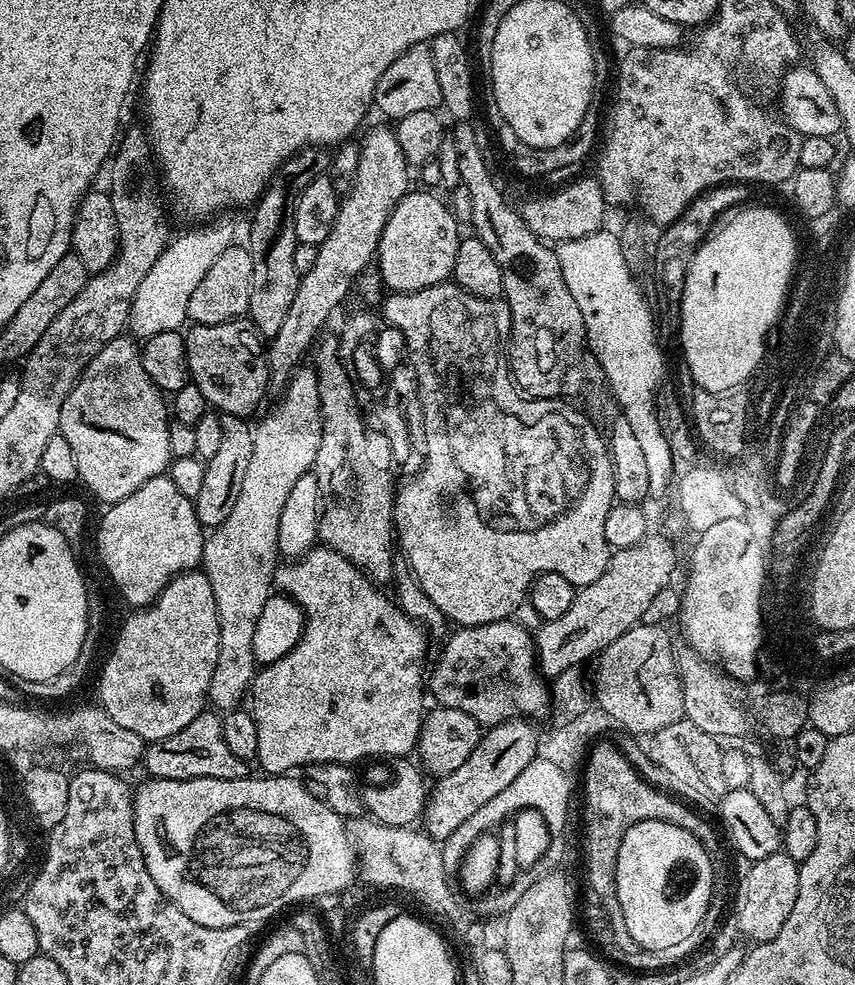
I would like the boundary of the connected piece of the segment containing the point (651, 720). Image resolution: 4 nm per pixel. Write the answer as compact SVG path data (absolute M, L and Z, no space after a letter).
M644 625L634 626L632 633L627 635L626 640L630 642L628 647L624 646L626 642L621 637L603 649L595 661L597 664L596 672L592 674L592 689L595 703L602 708L605 717L612 722L614 720L630 732L649 736L663 726L683 719L684 700L676 662L676 648L672 646L669 634L660 626Z

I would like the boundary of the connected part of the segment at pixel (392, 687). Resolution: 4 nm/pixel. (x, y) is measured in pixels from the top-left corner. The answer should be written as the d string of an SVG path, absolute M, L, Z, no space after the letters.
M313 546L295 562L284 562L277 567L274 584L283 595L289 596L292 601L304 611L304 632L300 641L282 658L272 664L263 665L257 671L250 689L250 713L258 730L258 748L255 759L268 774L288 774L292 768L307 769L310 764L347 764L359 765L359 760L368 760L371 756L392 756L404 758L415 749L416 740L420 736L420 727L424 721L426 703L426 668L420 663L428 652L429 637L424 628L401 611L400 605L381 590L373 581L369 580L360 569L350 563L341 552L336 552L327 546Z

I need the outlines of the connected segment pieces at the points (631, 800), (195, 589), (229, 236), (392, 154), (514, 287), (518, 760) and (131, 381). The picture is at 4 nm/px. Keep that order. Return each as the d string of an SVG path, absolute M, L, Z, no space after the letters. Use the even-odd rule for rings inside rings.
M596 742L587 751L582 764L584 770L584 847L583 859L590 856L614 856L622 846L622 838L630 826L643 820L666 818L674 826L682 826L682 830L690 830L698 842L707 850L712 859L712 898L719 902L724 896L724 884L720 875L724 872L724 848L721 837L699 816L695 807L689 806L683 799L655 788L648 780L640 777L640 772L612 744ZM720 840L721 844L720 845ZM724 847L724 848L723 848Z
M203 570L182 572L159 592L156 599L147 608L141 608L131 614L133 616L125 618L124 625L121 626L120 633L117 634L116 641L112 644L112 653L109 654L108 661L105 662L104 669L100 672L98 704L107 716L114 718L114 722L118 722L118 726L126 726L126 730L134 730L134 734L138 734L146 742L170 738L170 734L178 734L178 730L182 730L182 726L190 726L190 722L194 722L194 718L198 718L198 714L205 711L206 705L209 703L210 678L214 674L214 666L218 662L218 638L220 637L218 634L218 610L214 602L214 590L210 587L210 578Z
M232 220L204 222L193 232L184 232L173 239L162 250L158 262L146 270L146 278L138 286L132 299L132 309L128 315L128 328L136 338L147 338L163 332L174 332L185 327L188 307L198 282L210 271L210 266L222 255L222 250L233 247L236 240L236 224Z
M391 127L370 129L358 145L360 157L350 180L352 189L341 199L334 230L326 234L326 242L318 245L318 259L309 272L300 277L298 294L290 304L290 311L282 326L278 326L278 334L274 334L267 345L268 379L273 389L283 389L291 380L293 372L301 367L300 359L307 352L309 355L314 341L321 335L320 327L331 318L332 311L347 298L351 288L353 291L362 273L373 263L382 230L386 230L394 206L398 206L400 199L410 191L410 165Z
M468 122L455 125L458 167L462 184L471 193L471 231L486 242L502 270L502 299L510 310L512 323L506 343L506 360L512 363L511 379L523 395L533 400L572 398L568 396L600 400L604 392L606 396L604 371L590 344L588 348L590 329L582 322L582 310L578 310L578 302L574 302L574 294L570 294L570 286L562 278L556 248L535 236L519 211L508 205L503 190L492 181L492 172L470 125Z
M524 718L504 720L501 724L493 724L481 735L478 746L454 770L454 774L439 777L433 790L427 793L422 813L422 828L435 841L442 842L458 830L461 822L466 822L470 814L475 814L481 806L486 806L490 798L495 798L501 790L506 790L530 762L537 759L536 745L538 733L531 728L529 721Z
M121 334L111 340L102 351L88 363L80 375L66 402L62 402L59 436L70 442L78 462L78 480L84 483L105 505L117 504L126 494L134 494L142 482L163 476L172 463L170 454L170 408L165 393L146 374L140 361L141 349L135 339Z

